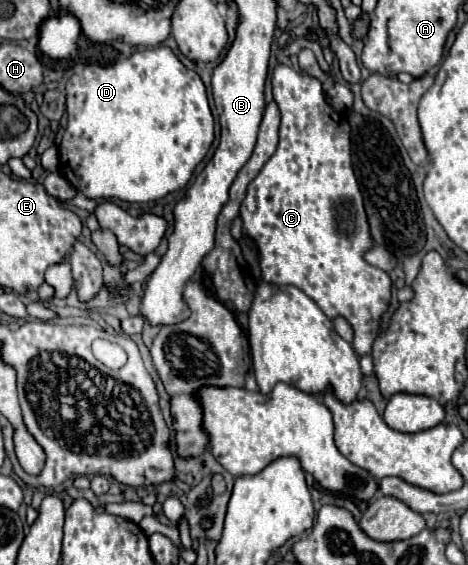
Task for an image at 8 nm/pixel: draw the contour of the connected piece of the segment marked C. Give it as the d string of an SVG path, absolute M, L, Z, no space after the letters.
M277 64L271 78L273 98L281 112L281 136L275 154L249 184L247 196L241 204L243 234L253 238L261 252L263 280L275 286L297 286L325 312L327 318L343 316L355 330L353 348L361 354L371 354L371 344L379 332L379 320L391 300L391 278L387 272L367 264L363 252L373 246L363 198L357 178L351 168L349 128L337 114L313 76L299 74L291 66Z

